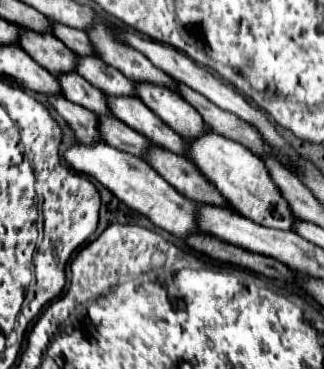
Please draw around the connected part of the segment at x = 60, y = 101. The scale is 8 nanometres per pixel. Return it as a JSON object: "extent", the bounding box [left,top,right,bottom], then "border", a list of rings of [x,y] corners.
{"extent":[47,94,99,144],"border":[[[63,94],[61,96],[47,96],[49,104],[57,110],[57,114],[69,124],[69,128],[75,132],[77,138],[87,140],[87,144],[91,144],[91,140],[99,140],[99,132],[95,132],[95,114],[89,112],[83,106],[77,106],[73,102],[69,102]]]}

